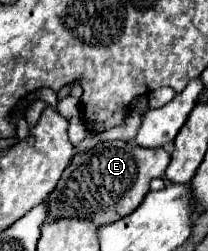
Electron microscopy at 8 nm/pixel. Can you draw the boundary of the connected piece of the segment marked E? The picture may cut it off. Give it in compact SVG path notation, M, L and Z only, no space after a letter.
M124 140L102 142L94 150L74 156L68 164L58 186L48 196L48 218L80 216L90 218L96 226L116 222L138 208L150 190L150 180L164 176L168 162L170 154L164 148L140 148Z

